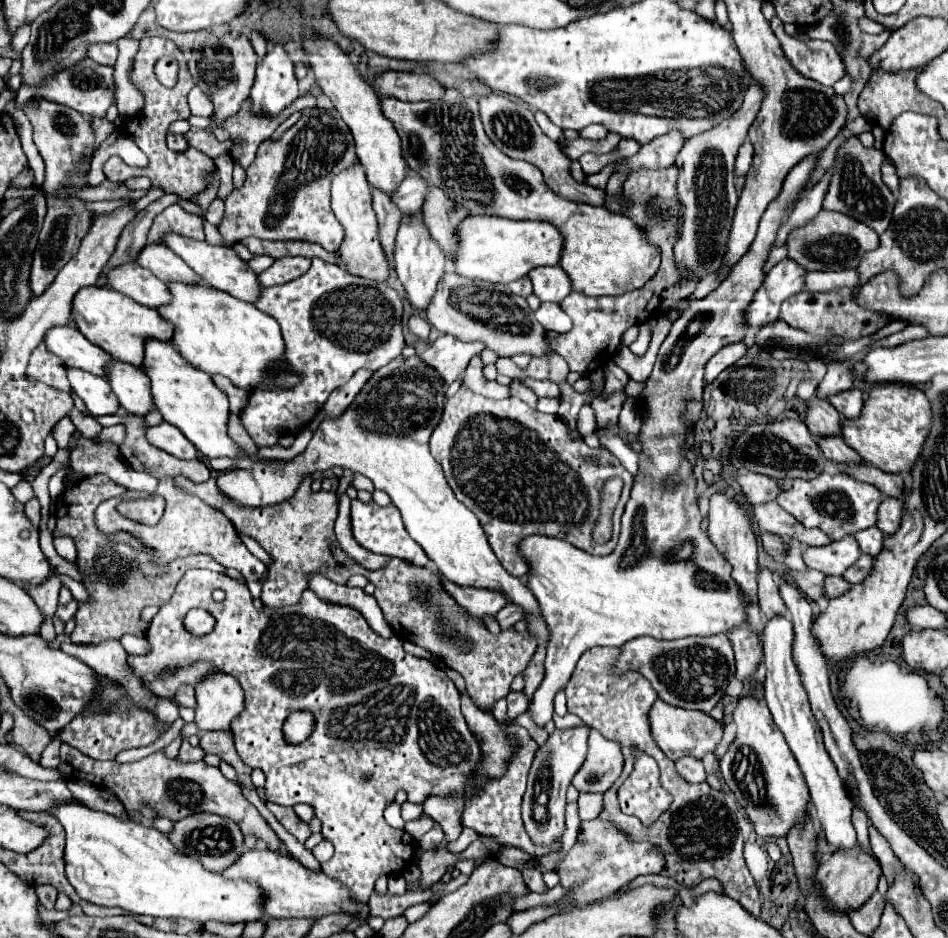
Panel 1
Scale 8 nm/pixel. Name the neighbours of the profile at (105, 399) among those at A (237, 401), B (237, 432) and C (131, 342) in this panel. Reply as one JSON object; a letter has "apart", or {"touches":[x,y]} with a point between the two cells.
{"A":"apart","B":"apart","C":"apart"}

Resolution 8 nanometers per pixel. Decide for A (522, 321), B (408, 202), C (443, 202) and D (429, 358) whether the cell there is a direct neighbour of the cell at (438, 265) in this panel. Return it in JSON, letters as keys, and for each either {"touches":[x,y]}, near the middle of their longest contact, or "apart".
{"A":{"touches":[436,289]},"B":{"touches":[411,215]},"C":{"touches":[433,237]},"D":"apart"}

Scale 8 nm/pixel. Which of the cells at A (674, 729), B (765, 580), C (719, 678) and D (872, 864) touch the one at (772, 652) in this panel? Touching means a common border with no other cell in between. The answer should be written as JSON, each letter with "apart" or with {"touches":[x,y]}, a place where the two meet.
{"A":"apart","B":{"touches":[776,614]},"C":"apart","D":{"touches":[846,847]}}

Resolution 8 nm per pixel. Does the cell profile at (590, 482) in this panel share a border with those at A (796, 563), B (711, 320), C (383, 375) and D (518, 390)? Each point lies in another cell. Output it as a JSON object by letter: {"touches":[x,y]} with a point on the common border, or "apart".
{"A":"apart","B":{"touches":[572,543]},"C":{"touches":[463,503]},"D":{"touches":[517,397]}}

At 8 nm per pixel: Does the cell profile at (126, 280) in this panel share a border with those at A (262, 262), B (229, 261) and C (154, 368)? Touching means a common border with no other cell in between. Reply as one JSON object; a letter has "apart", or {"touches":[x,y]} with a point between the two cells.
{"A":"apart","B":"apart","C":"apart"}

